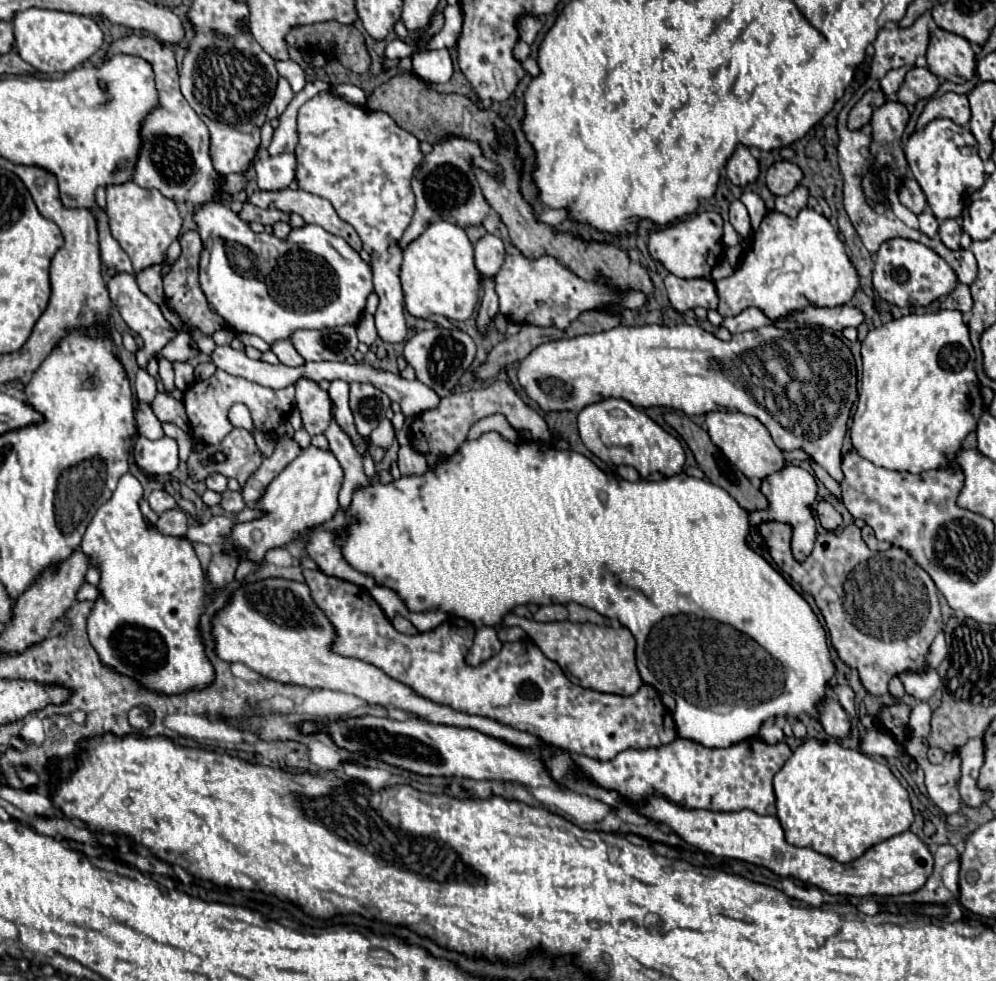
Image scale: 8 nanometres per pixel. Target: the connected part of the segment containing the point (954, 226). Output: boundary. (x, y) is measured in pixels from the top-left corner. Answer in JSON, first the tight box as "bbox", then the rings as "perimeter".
{"bbox":[939,219,961,249],"perimeter":[[[945,219],[945,221],[941,221],[941,225],[939,225],[939,237],[941,237],[941,241],[949,247],[949,249],[959,249],[961,245],[959,245],[959,237],[961,237],[961,227],[959,227],[959,223],[955,221],[955,219]]]}

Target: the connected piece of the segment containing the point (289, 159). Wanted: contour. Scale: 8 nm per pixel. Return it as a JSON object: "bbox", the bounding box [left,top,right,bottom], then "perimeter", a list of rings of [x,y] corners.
{"bbox":[255,153,295,191],"perimeter":[[[281,153],[281,155],[267,155],[255,163],[257,171],[257,185],[263,191],[277,191],[289,187],[295,179],[295,155]]]}

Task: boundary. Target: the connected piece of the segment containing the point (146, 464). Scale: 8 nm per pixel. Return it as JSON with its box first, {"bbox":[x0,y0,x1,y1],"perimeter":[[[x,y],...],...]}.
{"bbox":[133,437,179,475],"perimeter":[[[139,437],[133,447],[133,457],[139,467],[153,475],[171,475],[179,467],[177,441],[171,437],[161,437],[157,441]]]}

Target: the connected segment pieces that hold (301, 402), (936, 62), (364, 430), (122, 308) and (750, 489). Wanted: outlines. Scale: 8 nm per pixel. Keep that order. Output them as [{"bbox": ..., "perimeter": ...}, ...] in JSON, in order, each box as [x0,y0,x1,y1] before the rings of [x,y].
[{"bbox":[295,379,331,435],"perimeter":[[[301,379],[301,383],[295,385],[297,389],[297,409],[303,419],[303,427],[309,435],[319,435],[325,431],[331,419],[331,399],[329,393],[323,391],[317,383],[309,383],[307,379]]]},{"bbox":[927,29,975,83],"perimeter":[[[935,29],[929,37],[927,67],[941,79],[963,83],[975,75],[975,53],[965,37]]]},{"bbox":[349,383,391,445],"perimeter":[[[351,383],[349,407],[355,419],[357,433],[369,445],[371,431],[377,427],[381,419],[385,419],[385,413],[391,407],[389,397],[381,395],[377,387],[369,387],[369,383]]]},{"bbox":[107,273,175,369],"perimeter":[[[113,273],[111,277],[107,277],[107,289],[109,289],[109,297],[115,303],[115,307],[119,309],[123,321],[133,331],[137,331],[141,335],[141,339],[143,339],[143,349],[139,349],[135,353],[135,357],[137,357],[137,365],[141,369],[145,369],[149,359],[157,357],[157,353],[175,337],[175,329],[173,329],[171,323],[167,323],[167,319],[163,317],[159,305],[153,303],[145,293],[141,293],[141,289],[137,287],[135,275],[131,275],[131,273]]]},{"bbox":[665,411,767,511],"perimeter":[[[673,411],[673,413],[667,413],[665,415],[665,421],[685,439],[685,443],[689,445],[689,449],[693,451],[693,455],[695,455],[695,459],[697,459],[697,463],[699,463],[699,467],[701,467],[701,471],[707,475],[707,479],[711,481],[711,483],[715,483],[715,485],[719,485],[721,489],[725,489],[745,511],[761,511],[761,509],[767,509],[767,499],[765,499],[765,495],[759,491],[759,489],[755,489],[753,485],[751,485],[751,481],[741,473],[741,471],[737,471],[727,459],[725,459],[725,455],[721,455],[721,451],[711,443],[711,439],[709,439],[709,435],[707,435],[707,431],[703,431],[699,425],[695,425],[689,417],[685,417],[685,415],[679,415],[677,411]]]}]

